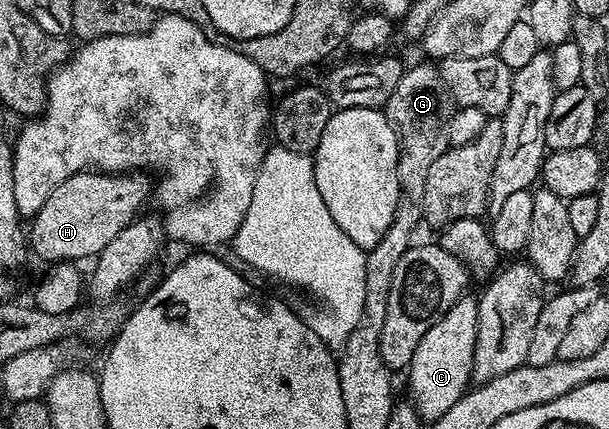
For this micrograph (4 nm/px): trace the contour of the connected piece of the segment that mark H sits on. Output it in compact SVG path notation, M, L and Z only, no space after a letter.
M87 171L64 179L64 183L60 183L60 187L56 187L56 191L52 191L52 195L48 195L48 199L44 199L44 207L40 207L40 211L35 213L29 222L28 245L33 256L35 253L40 260L50 261L46 263L63 261L78 263L81 262L81 257L97 258L98 253L104 251L104 247L108 247L108 243L112 243L112 239L116 239L116 235L120 235L120 231L124 231L124 227L128 227L131 221L139 216L138 208L145 203L146 196L149 193L151 196L152 193L152 181L149 179L151 180L142 171L129 173Z

